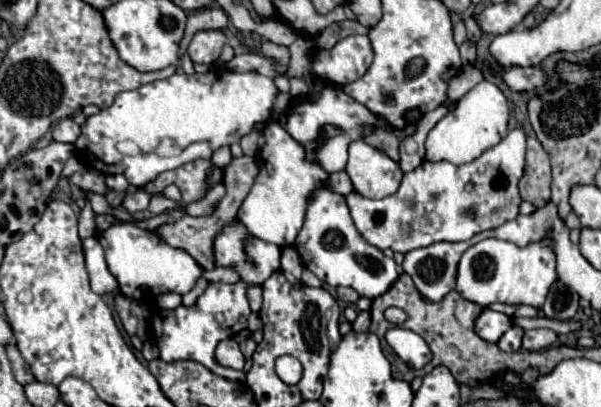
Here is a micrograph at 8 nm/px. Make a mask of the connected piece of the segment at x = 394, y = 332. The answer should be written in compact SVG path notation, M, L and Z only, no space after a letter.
M395 326L385 334L384 338L392 350L402 358L402 362L406 362L414 370L424 368L432 360L428 344L412 330Z

